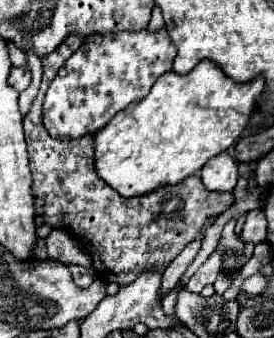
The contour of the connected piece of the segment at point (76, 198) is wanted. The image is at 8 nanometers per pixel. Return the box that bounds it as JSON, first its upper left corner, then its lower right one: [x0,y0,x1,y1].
[24,41,234,287]

